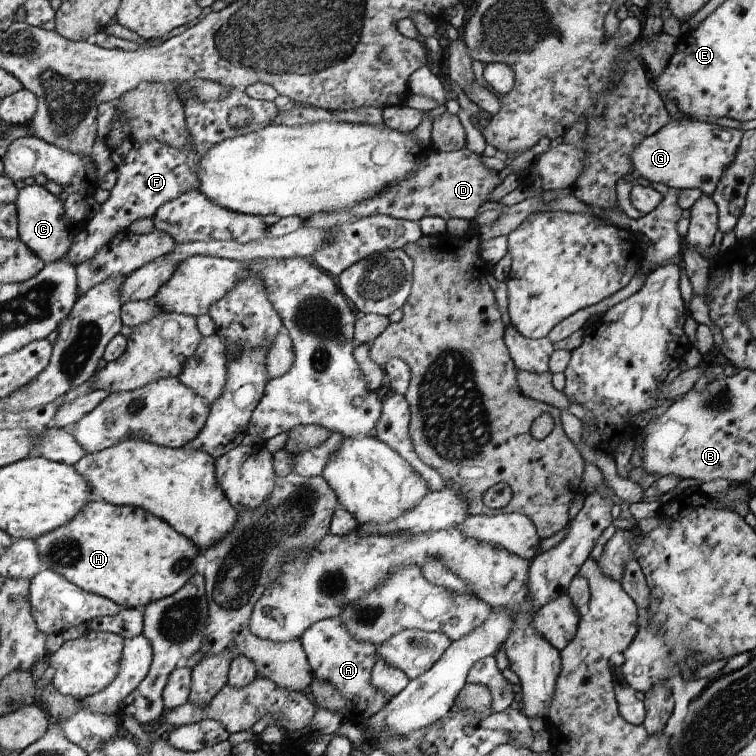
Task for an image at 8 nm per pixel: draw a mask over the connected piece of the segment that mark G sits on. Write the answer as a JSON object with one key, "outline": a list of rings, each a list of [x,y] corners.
{"outline":[[[671,121],[634,148],[633,170],[650,183],[662,183],[680,191],[700,188],[703,194],[712,197],[725,169],[734,161],[742,138],[740,130],[706,121]]]}

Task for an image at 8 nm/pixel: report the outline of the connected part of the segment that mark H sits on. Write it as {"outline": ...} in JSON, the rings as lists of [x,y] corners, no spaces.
{"outline":[[[95,499],[89,504],[86,504],[86,507],[69,524],[39,537],[36,540],[36,544],[38,551],[41,554],[42,563],[46,564],[48,569],[60,573],[66,580],[72,581],[73,584],[76,584],[79,588],[108,598],[120,607],[128,609],[145,608],[148,604],[154,603],[156,600],[167,598],[168,596],[174,595],[177,591],[180,591],[180,588],[185,587],[185,585],[198,574],[196,566],[194,566],[194,560],[196,560],[199,555],[203,554],[202,550],[198,549],[197,545],[194,544],[192,540],[189,540],[188,537],[178,533],[172,525],[168,524],[168,522],[161,520],[160,517],[153,516],[152,513],[148,513],[145,509],[127,505],[111,504]]]}

